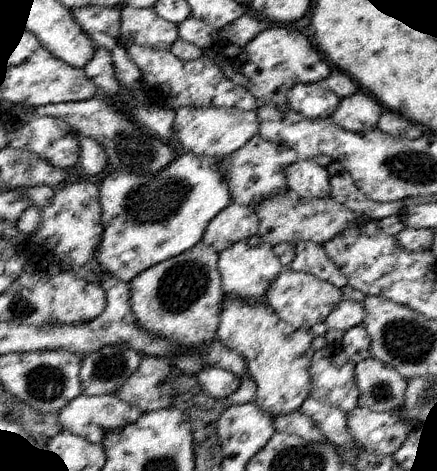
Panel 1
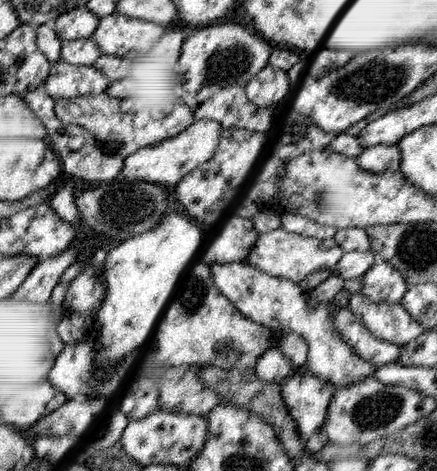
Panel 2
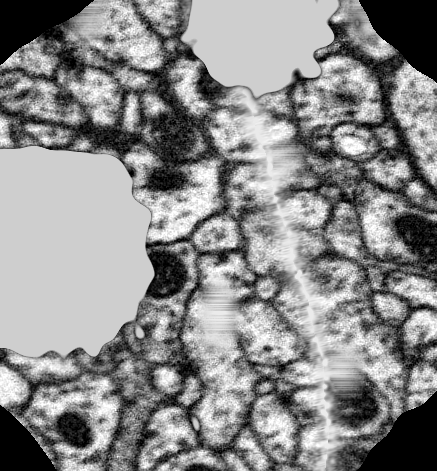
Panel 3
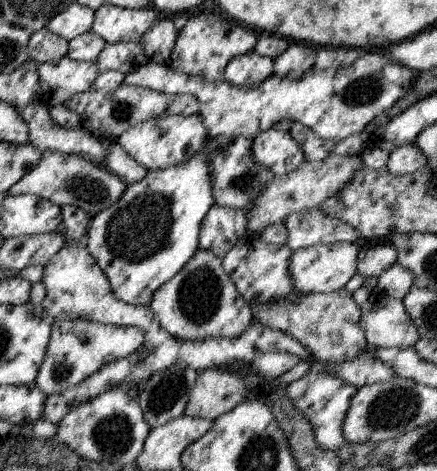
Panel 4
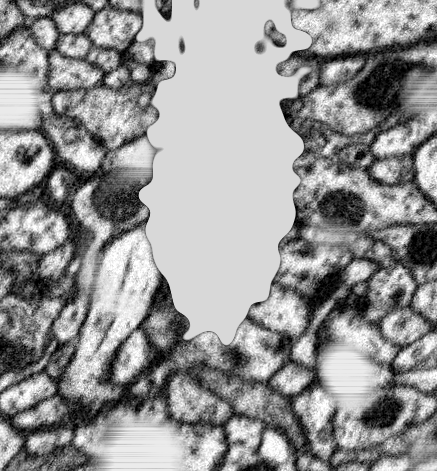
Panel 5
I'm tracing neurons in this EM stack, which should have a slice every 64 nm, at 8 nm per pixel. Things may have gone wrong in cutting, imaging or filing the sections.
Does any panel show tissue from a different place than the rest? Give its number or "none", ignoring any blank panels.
none

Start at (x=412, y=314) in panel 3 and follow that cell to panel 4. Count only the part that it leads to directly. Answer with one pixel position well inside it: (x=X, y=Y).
(x=436, y=141)

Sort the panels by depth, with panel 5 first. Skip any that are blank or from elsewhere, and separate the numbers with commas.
5, 2, 3, 1, 4

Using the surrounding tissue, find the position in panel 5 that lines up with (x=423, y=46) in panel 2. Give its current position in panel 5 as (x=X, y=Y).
(x=429, y=45)

